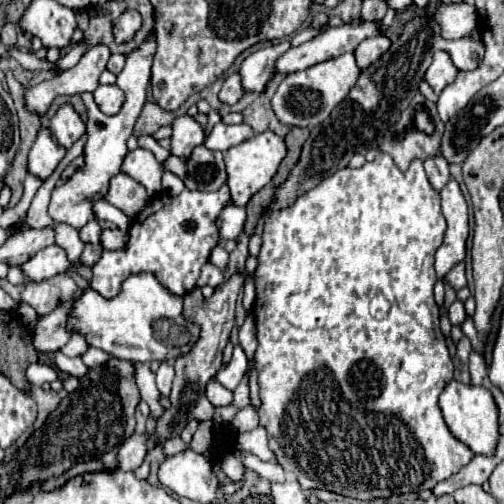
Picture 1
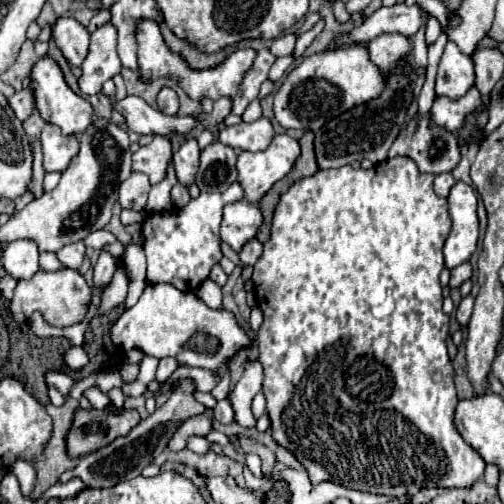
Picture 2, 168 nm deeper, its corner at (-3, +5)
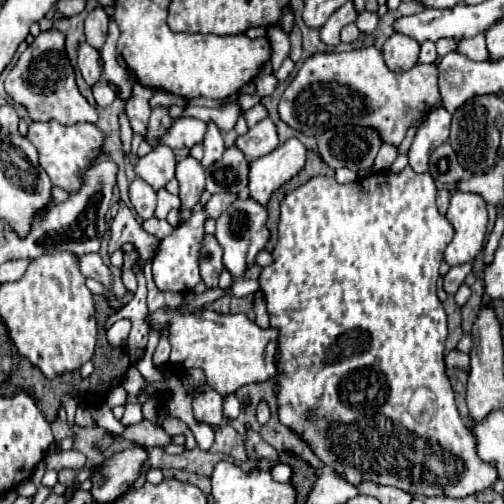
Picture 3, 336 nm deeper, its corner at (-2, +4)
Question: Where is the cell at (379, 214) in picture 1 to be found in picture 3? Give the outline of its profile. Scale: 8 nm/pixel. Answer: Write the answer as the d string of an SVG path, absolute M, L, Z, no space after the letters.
M411 167L403 169L403 173L399 175L375 173L347 185L337 183L333 177L313 177L283 199L279 241L273 249L275 261L273 265L261 271L259 285L267 299L271 327L279 329L279 375L275 381L279 415L283 425L291 425L291 429L295 429L295 433L299 433L299 437L303 437L311 445L315 455L327 467L333 467L337 475L349 481L351 485L359 485L359 481L375 481L377 485L391 485L413 495L447 495L459 499L493 487L499 477L493 465L479 459L475 433L459 417L453 401L453 389L445 375L443 349L447 337L447 315L441 301L437 299L435 283L439 277L439 263L443 259L443 251L453 239L453 227L447 217L437 211L435 193L437 189L433 177L429 173L411 173Z

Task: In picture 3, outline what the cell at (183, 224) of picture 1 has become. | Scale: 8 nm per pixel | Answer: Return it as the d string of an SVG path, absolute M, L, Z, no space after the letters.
M233 193L213 195L213 197L209 199L209 203L205 205L203 211L193 213L191 219L189 219L185 225L177 227L177 229L173 231L173 235L169 235L167 239L161 241L159 253L157 253L155 259L153 259L153 277L155 277L155 285L157 285L161 291L187 293L187 291L191 291L191 289L201 281L201 277L199 277L199 241L203 239L203 233L205 233L203 223L205 223L207 217L217 219L235 199L237 199L237 195L233 195Z

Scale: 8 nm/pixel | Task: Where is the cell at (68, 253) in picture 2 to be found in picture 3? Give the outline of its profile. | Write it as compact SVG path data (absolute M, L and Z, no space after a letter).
M97 253L81 255L79 257L79 265L81 265L81 273L85 277L91 277L91 279L99 281L105 287L113 285L113 273L111 273L111 269L103 263L103 259Z

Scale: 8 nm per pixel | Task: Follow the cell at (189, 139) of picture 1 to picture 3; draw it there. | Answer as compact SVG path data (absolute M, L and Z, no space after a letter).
M187 157L187 159L177 163L177 175L175 177L181 185L179 217L181 217L181 223L185 223L191 217L193 205L199 203L199 197L205 191L205 171L197 159Z

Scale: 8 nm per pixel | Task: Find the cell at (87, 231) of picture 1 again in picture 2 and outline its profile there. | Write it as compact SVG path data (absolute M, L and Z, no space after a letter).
M96 230L96 232L90 232L82 242L84 242L84 246L86 248L102 248L104 244L110 244L110 242L114 242L116 238L114 238L114 234L110 234L108 230Z

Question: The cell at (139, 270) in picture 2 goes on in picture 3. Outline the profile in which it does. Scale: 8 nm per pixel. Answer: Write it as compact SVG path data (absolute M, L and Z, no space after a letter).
M115 321L115 325L107 331L109 347L123 347L127 343L127 335L131 329L131 321Z

